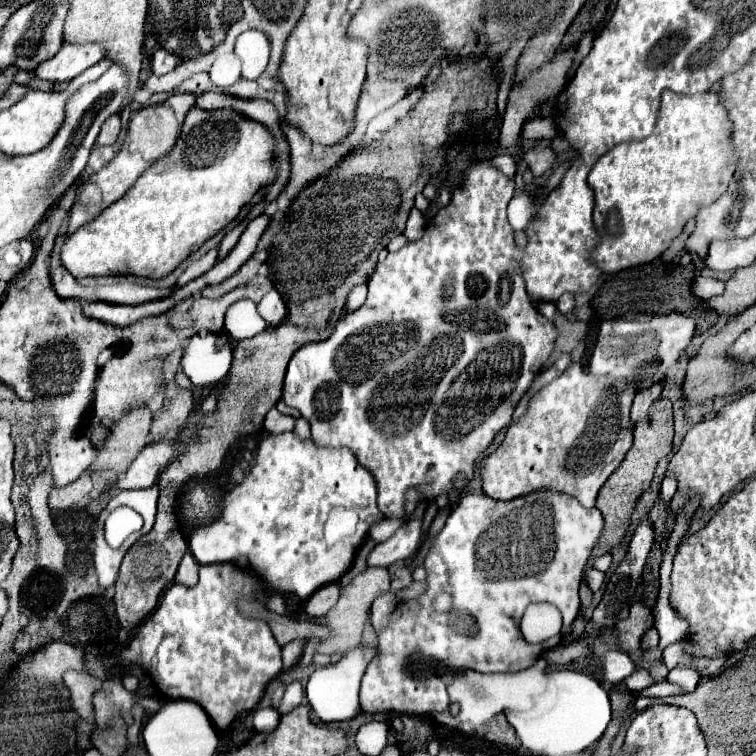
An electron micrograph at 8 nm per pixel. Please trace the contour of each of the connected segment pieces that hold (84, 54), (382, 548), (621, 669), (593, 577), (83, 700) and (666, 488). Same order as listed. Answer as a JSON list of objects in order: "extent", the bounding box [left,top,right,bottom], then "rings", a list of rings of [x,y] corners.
[{"extent":[35,44,103,82],"rings":[[[65,44],[57,56],[39,64],[35,70],[39,80],[49,82],[69,82],[83,74],[87,68],[103,58],[103,48],[99,44]]]},{"extent":[367,520,421,566],"rings":[[[421,520],[405,522],[393,538],[377,544],[367,556],[367,566],[389,566],[397,560],[407,560],[415,556],[421,546]]]},{"extent":[602,650,636,684],"rings":[[[609,650],[605,654],[605,663],[602,667],[603,680],[612,684],[621,683],[636,670],[636,665],[629,658],[627,652]]]},{"extent":[585,570,605,592],"rings":[[[589,570],[587,574],[585,574],[585,578],[587,578],[587,584],[589,584],[589,588],[593,590],[593,592],[599,592],[599,588],[603,586],[603,582],[605,582],[605,574],[603,572],[599,572],[599,570]]]},{"extent":[65,672,101,720],"rings":[[[67,672],[65,684],[71,690],[71,704],[85,718],[93,720],[93,694],[101,690],[101,680],[83,672]]]},{"extent":[661,478,675,508],"rings":[[[665,478],[661,484],[661,500],[663,500],[663,508],[667,508],[667,504],[671,502],[671,498],[675,496],[675,480],[673,478]]]}]

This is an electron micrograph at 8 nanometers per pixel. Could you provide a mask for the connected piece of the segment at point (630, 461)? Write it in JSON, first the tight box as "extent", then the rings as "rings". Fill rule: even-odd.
{"extent":[593,400,673,556],"rings":[[[657,400],[649,412],[649,418],[639,420],[635,424],[635,432],[633,432],[633,446],[627,452],[627,460],[623,460],[623,464],[619,464],[619,472],[615,472],[615,476],[611,476],[611,480],[607,480],[607,484],[599,490],[599,498],[597,498],[597,508],[601,510],[603,518],[605,518],[605,530],[603,536],[599,540],[599,544],[593,548],[593,556],[603,556],[609,554],[611,548],[619,546],[619,542],[623,540],[629,522],[631,522],[631,514],[635,510],[635,504],[639,500],[639,496],[649,488],[657,462],[661,458],[665,458],[671,452],[671,444],[673,444],[673,414],[671,414],[671,402],[669,400]]]}

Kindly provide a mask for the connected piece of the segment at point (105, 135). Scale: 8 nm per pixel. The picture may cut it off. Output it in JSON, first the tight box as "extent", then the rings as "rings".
{"extent":[97,114,121,146],"rings":[[[113,114],[113,116],[109,116],[109,118],[103,122],[101,134],[99,134],[97,142],[99,142],[101,146],[109,146],[109,144],[113,144],[113,142],[117,140],[119,132],[121,132],[121,120],[119,120],[117,114]]]}

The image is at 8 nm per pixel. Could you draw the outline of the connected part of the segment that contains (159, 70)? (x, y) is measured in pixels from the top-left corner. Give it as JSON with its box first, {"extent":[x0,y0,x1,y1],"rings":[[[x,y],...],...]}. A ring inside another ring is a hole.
{"extent":[151,48,177,74],"rings":[[[157,48],[153,52],[153,58],[151,58],[151,70],[153,70],[153,74],[167,74],[175,66],[177,66],[177,58],[171,52],[167,52],[163,48]]]}

